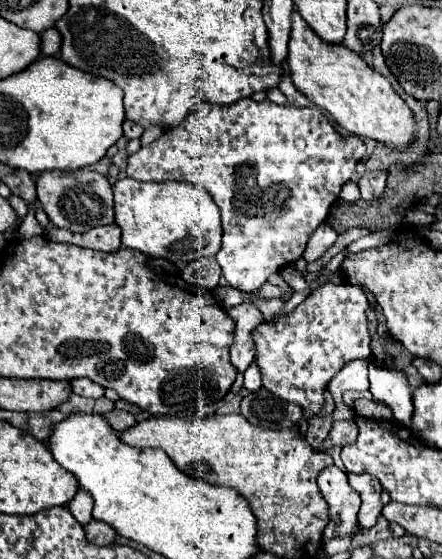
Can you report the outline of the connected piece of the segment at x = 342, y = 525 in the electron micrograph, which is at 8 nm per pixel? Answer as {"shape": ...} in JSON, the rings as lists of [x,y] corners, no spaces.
{"shape":[[[330,465],[320,471],[318,487],[328,503],[330,521],[324,529],[324,541],[336,537],[356,537],[362,533],[358,523],[358,509],[362,505],[360,495],[350,487],[348,475],[340,471],[336,465]]]}

